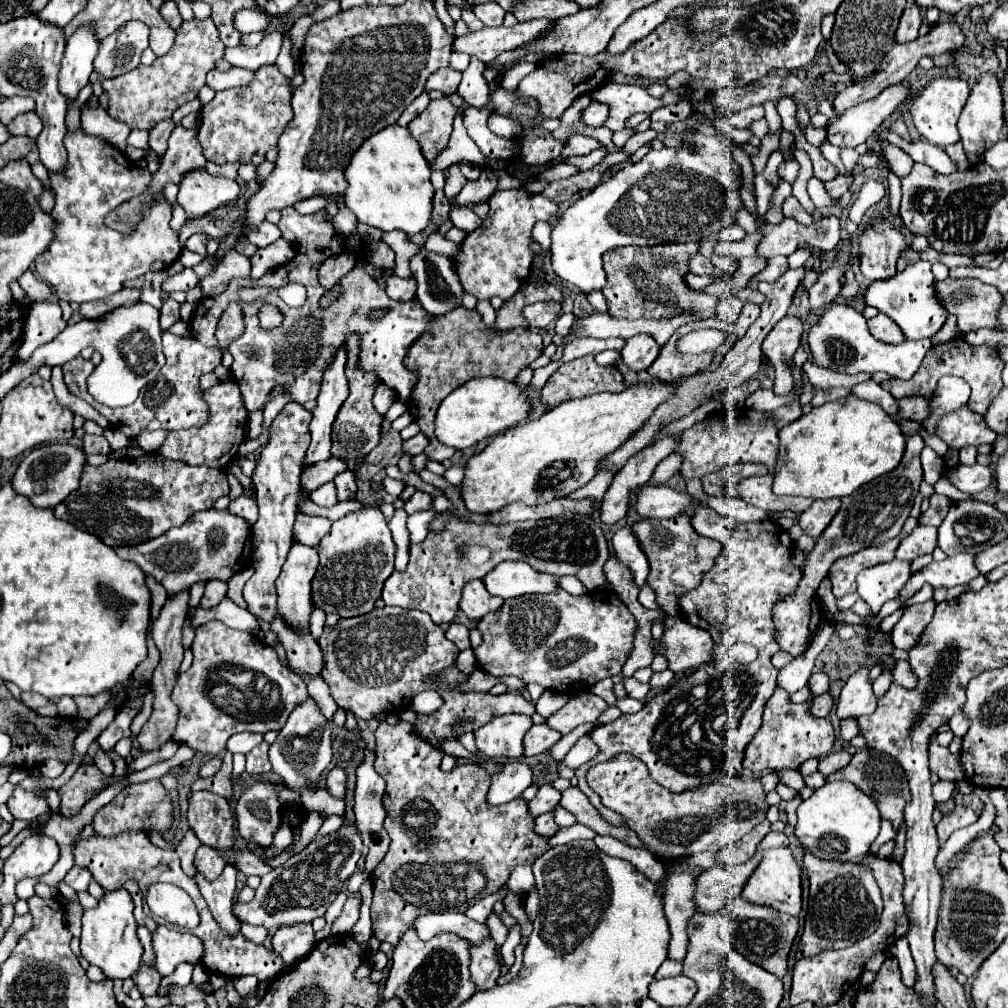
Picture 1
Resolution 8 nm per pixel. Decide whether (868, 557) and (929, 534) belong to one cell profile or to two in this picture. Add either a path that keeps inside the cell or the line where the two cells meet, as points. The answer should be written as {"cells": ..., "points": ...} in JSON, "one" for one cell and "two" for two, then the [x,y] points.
{"cells":"two","points":[[895,558],[895,551],[899,543],[905,537],[908,537],[918,524]]}

